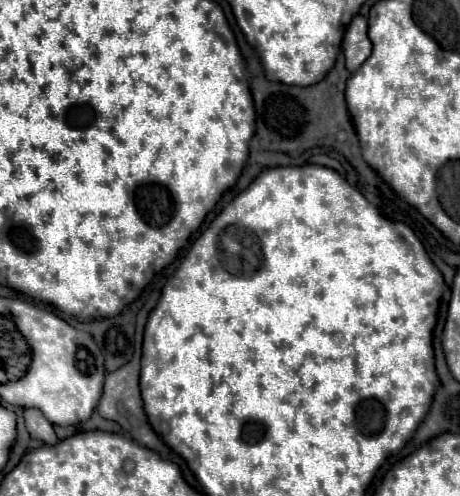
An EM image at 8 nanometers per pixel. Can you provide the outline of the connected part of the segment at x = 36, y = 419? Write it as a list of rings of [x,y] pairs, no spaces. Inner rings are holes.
[[[25,409],[23,415],[25,415],[27,431],[29,431],[29,435],[33,439],[43,441],[47,445],[55,445],[59,441],[57,435],[55,435],[55,431],[53,431],[53,425],[45,419],[45,415],[41,411],[37,411],[37,409]]]

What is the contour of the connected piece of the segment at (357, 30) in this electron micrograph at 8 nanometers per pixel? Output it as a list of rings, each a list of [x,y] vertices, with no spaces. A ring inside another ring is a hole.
[[[357,15],[353,23],[349,23],[345,39],[343,39],[343,53],[347,59],[347,69],[353,73],[361,67],[361,63],[371,55],[371,41],[367,37],[367,19]]]

